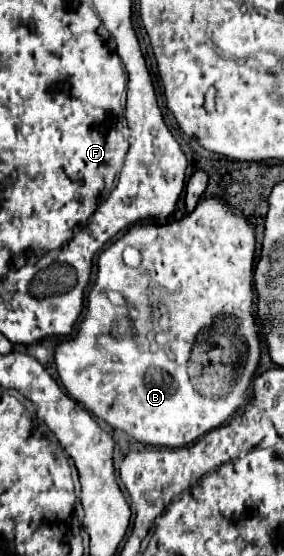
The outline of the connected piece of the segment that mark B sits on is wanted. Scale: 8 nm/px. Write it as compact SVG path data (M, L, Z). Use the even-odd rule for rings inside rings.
M200 200L200 204L192 214L186 214L182 220L164 226L140 224L128 230L120 240L108 246L98 258L96 282L92 286L92 292L88 294L86 318L80 326L80 332L76 334L76 338L72 340L68 338L56 348L54 356L56 356L58 374L68 394L74 400L78 400L92 415L106 420L110 426L118 430L128 432L136 440L152 446L164 446L164 448L188 446L190 442L198 440L202 434L224 424L230 416L234 416L238 410L246 406L248 402L246 390L260 360L260 334L256 320L252 318L254 250L256 250L254 232L244 220L244 216L232 212L232 208L228 208L220 200ZM126 246L140 250L142 262L138 268L130 268L124 264L122 250ZM216 318L238 320L238 324L234 324L234 332L238 332L238 336L246 340L246 368L238 368L232 356L232 344L238 348L240 340L234 340L232 334L220 330L218 324L214 324ZM212 324L214 324L212 332L206 330L206 326ZM196 348L202 348L202 352L196 354L194 366L190 366L192 364L190 352L196 352ZM150 368L162 372L154 374L150 372ZM212 368L218 372L218 376L198 378L200 372L208 372Z

